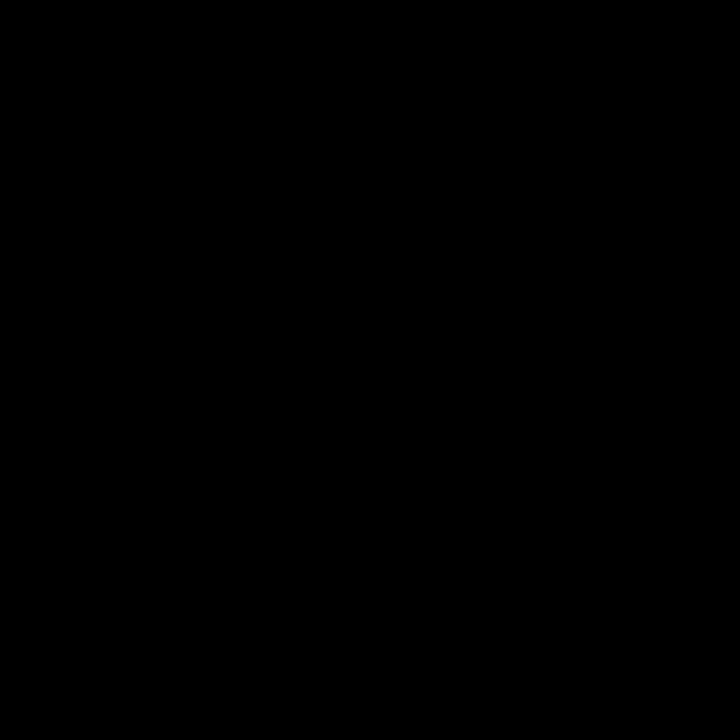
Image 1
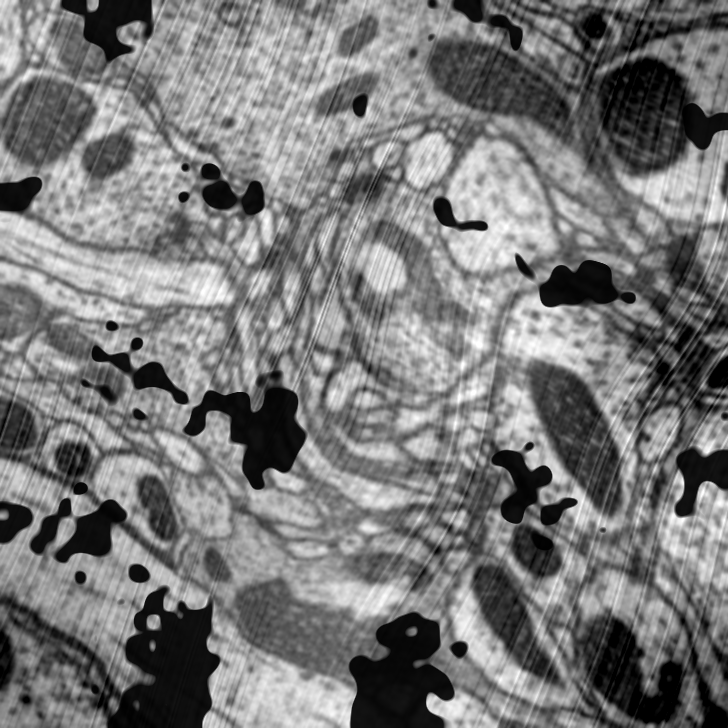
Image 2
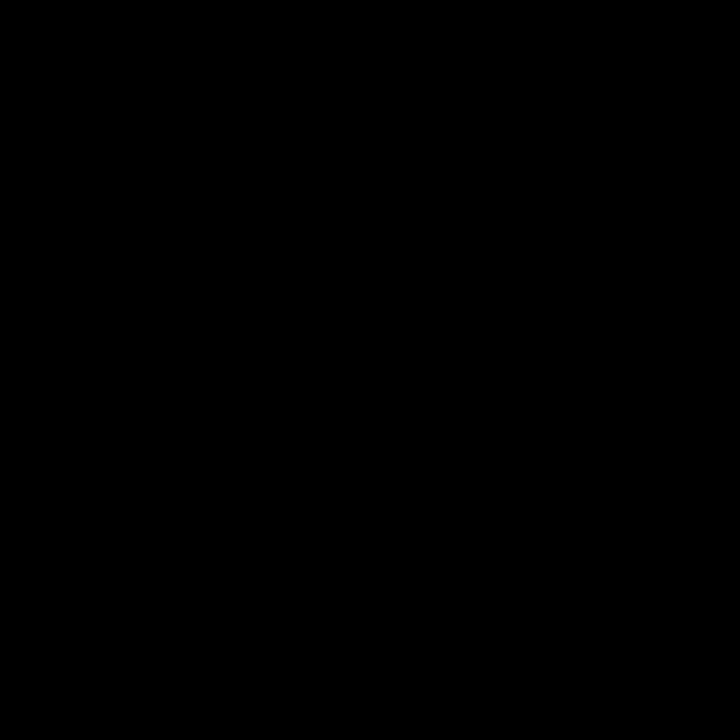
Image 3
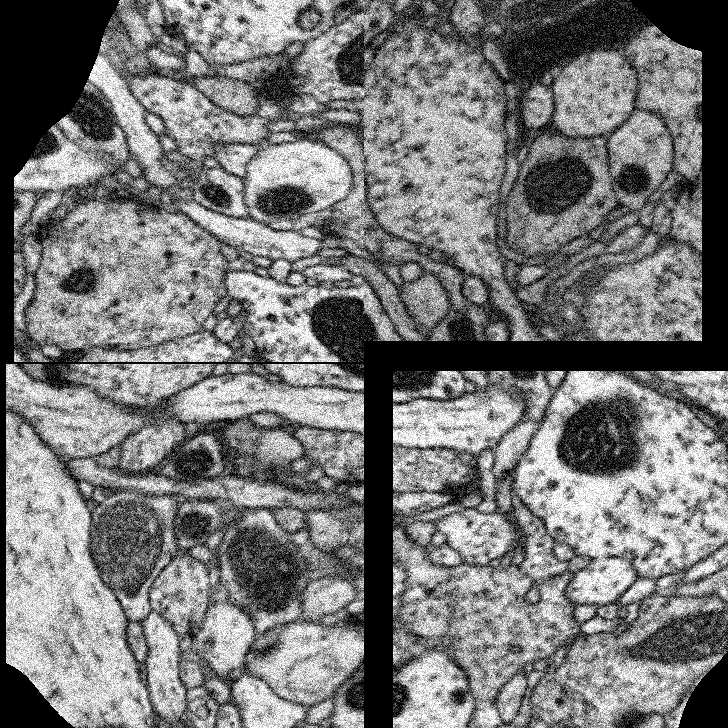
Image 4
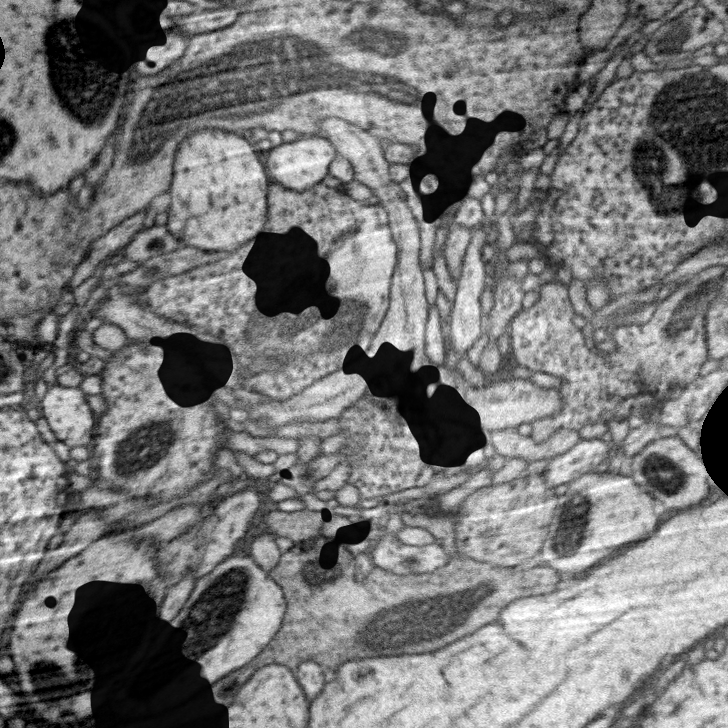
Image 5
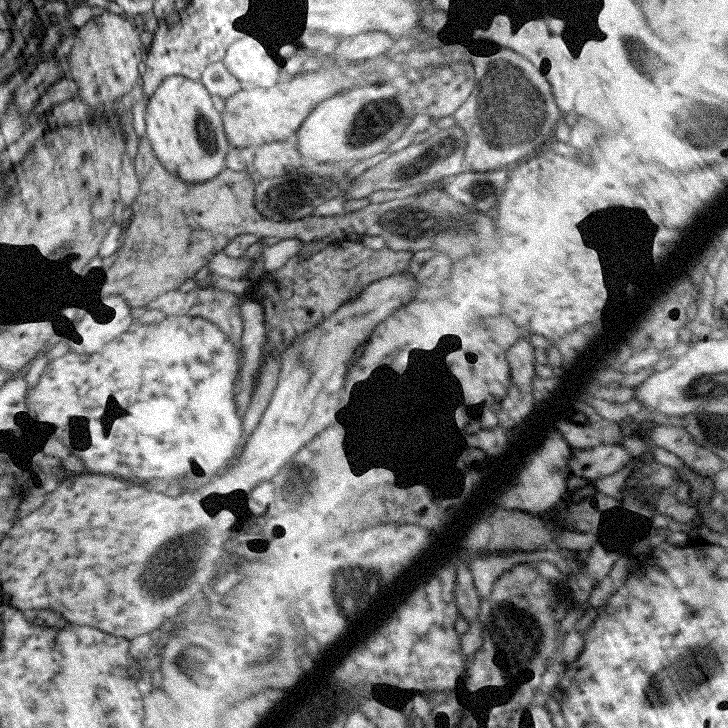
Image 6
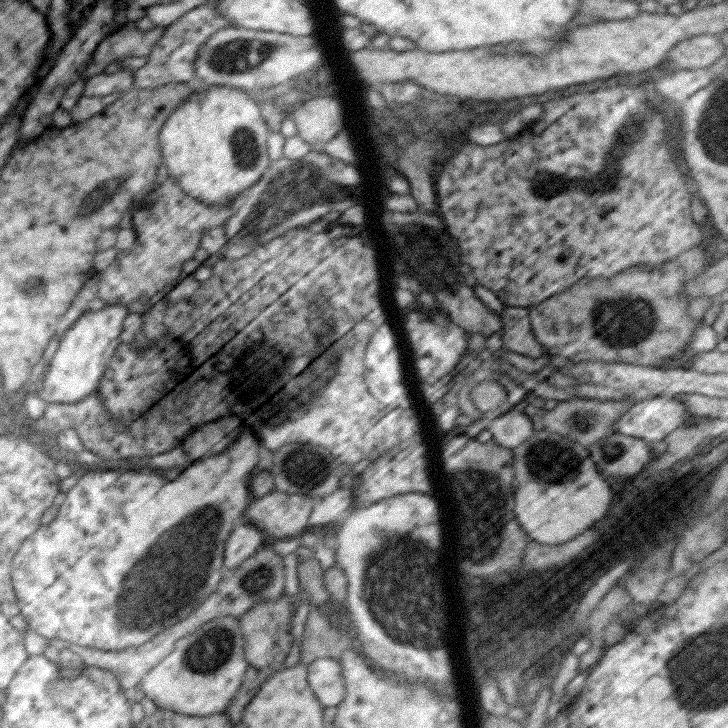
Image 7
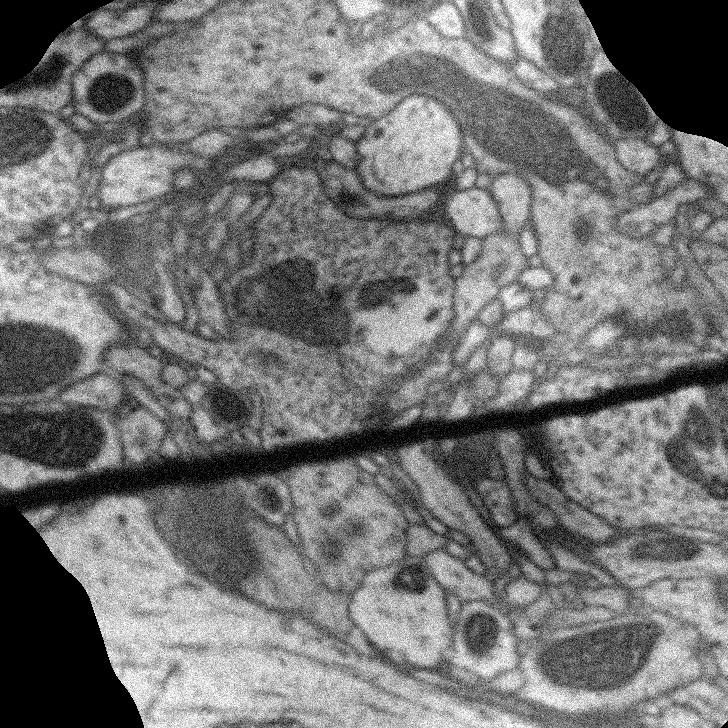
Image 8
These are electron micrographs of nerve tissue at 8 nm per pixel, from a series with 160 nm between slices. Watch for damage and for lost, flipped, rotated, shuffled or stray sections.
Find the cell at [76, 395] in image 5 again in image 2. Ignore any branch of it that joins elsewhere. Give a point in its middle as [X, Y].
[662, 424]

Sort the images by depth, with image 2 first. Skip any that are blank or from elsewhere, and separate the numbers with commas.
2, 5, 8, 7, 6, 4

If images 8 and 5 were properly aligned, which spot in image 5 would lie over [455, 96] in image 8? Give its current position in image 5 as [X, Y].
[195, 100]

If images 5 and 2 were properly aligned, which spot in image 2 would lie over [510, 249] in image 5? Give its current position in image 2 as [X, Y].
[243, 249]

